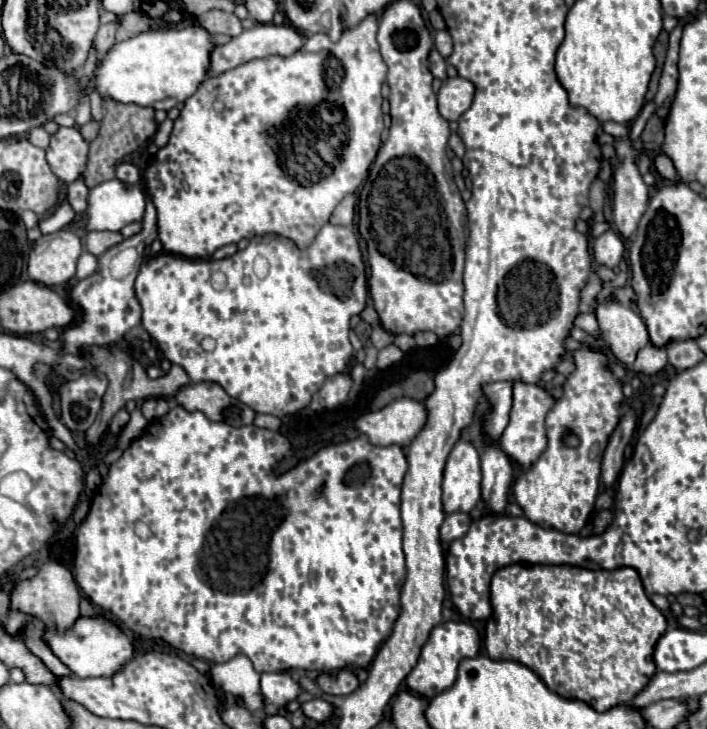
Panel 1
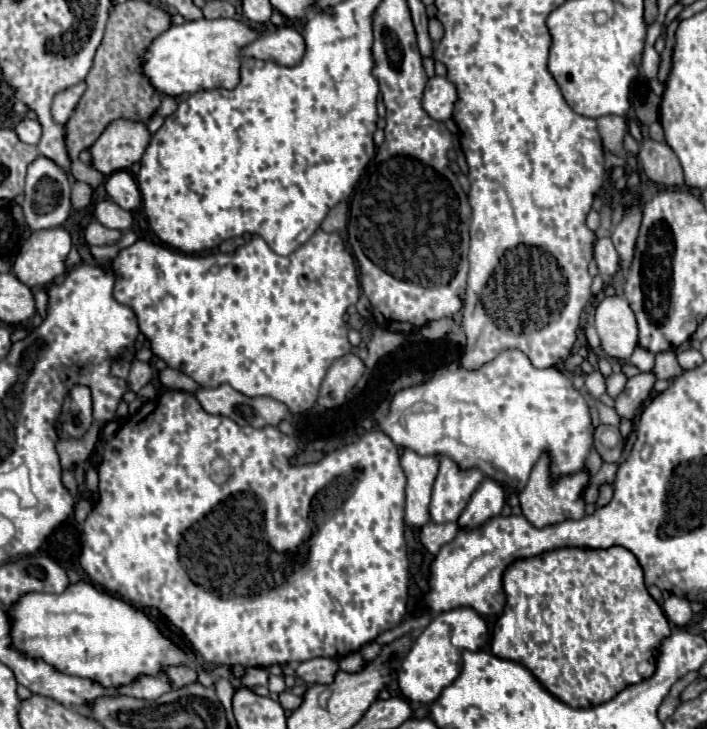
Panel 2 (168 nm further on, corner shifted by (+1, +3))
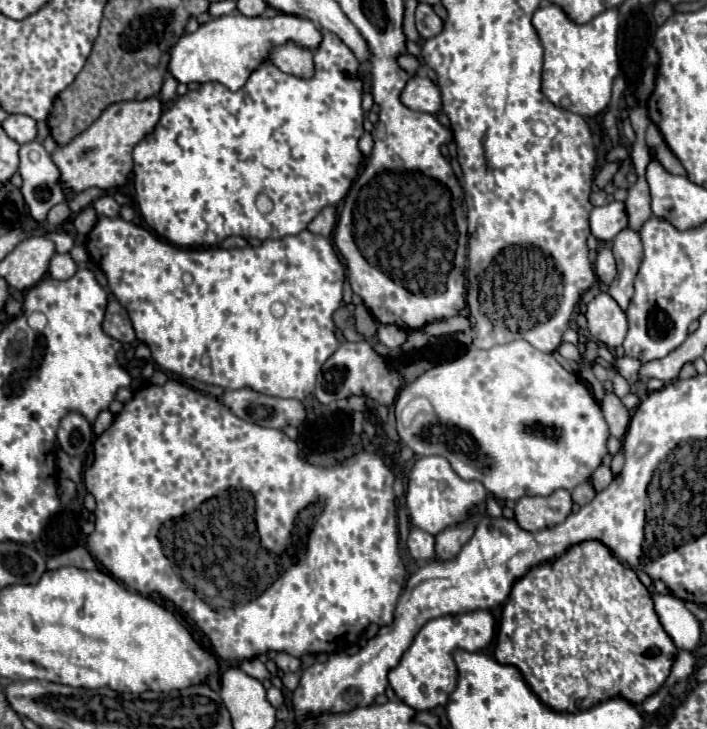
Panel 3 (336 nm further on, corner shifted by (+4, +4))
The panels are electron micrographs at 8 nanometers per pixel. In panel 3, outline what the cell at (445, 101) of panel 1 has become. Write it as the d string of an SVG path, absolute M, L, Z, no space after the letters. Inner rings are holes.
M415 75L401 91L401 103L411 111L435 115L441 109L441 91L427 75Z

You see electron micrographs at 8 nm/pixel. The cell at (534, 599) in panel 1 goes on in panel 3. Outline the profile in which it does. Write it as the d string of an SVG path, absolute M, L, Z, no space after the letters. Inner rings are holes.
M585 541L585 543L579 543L575 547L571 547L567 553L563 553L561 557L557 557L555 561L551 563L541 563L537 567L533 567L523 579L519 579L515 585L513 585L513 591L511 591L511 597L507 601L507 605L503 607L503 615L501 615L501 629L499 629L499 635L497 635L497 645L495 645L495 659L499 663L505 663L505 665L513 665L521 671L523 679L527 681L527 685L531 687L531 691L553 711L569 711L569 713L575 713L575 711L585 711L601 701L607 701L607 699L615 699L615 697L621 697L633 705L639 705L643 703L647 697L655 695L661 685L665 683L665 679L669 677L671 673L671 667L673 667L673 661L677 657L677 647L673 645L671 637L665 633L665 629L661 627L659 623L659 617L655 613L655 607L653 607L653 601L651 601L651 593L647 591L645 585L641 585L639 577L635 575L635 571L623 567L621 561L617 561L609 549L605 545L601 545L599 541Z

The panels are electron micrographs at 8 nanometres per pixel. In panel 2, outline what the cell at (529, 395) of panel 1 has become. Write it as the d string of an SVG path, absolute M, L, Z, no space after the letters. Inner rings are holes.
M504 350L502 354L498 354L498 358L494 358L494 362L488 362L480 370L456 368L444 374L436 374L432 380L420 386L400 390L392 398L390 412L378 418L376 424L386 436L390 436L390 440L396 446L410 448L426 456L446 454L454 462L458 462L462 468L476 466L486 476L502 484L508 484L518 492L526 486L530 470L542 452L548 452L552 458L554 478L582 470L586 456L590 452L592 434L594 434L588 402L576 388L572 388L572 380L564 376L564 372L558 368L546 368L546 370L534 368L526 358L526 354L522 354L520 350ZM418 402L432 404L434 410L412 412L404 416L404 412Z

